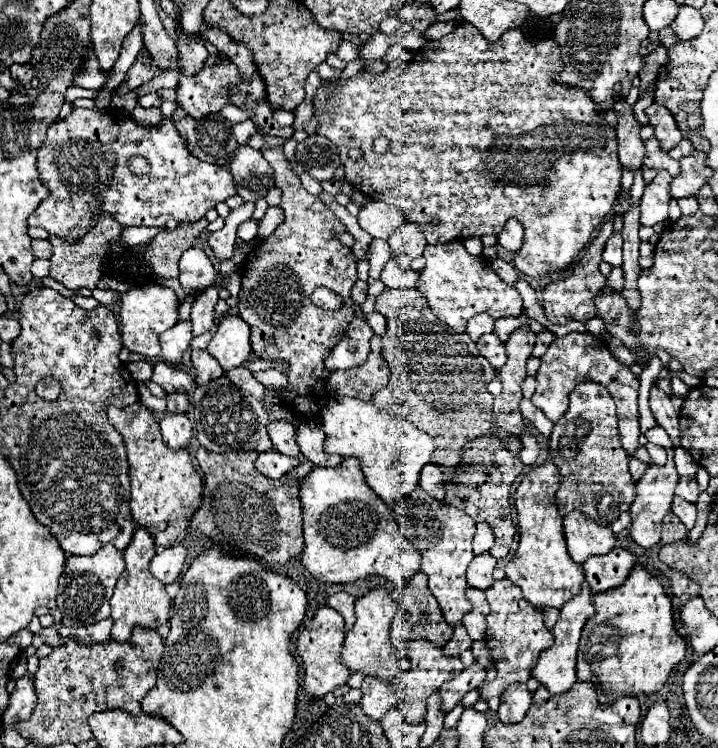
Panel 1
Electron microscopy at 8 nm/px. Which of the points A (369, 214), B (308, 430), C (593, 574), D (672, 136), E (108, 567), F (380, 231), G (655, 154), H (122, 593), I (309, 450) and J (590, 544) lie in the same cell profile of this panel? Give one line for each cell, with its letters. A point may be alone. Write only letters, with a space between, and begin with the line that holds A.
A F
B I
C
D
E
G
H
J

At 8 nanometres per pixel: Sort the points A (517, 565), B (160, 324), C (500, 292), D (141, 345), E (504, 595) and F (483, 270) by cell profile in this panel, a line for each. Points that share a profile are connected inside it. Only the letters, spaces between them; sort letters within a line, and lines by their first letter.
A
B D
C F
E

